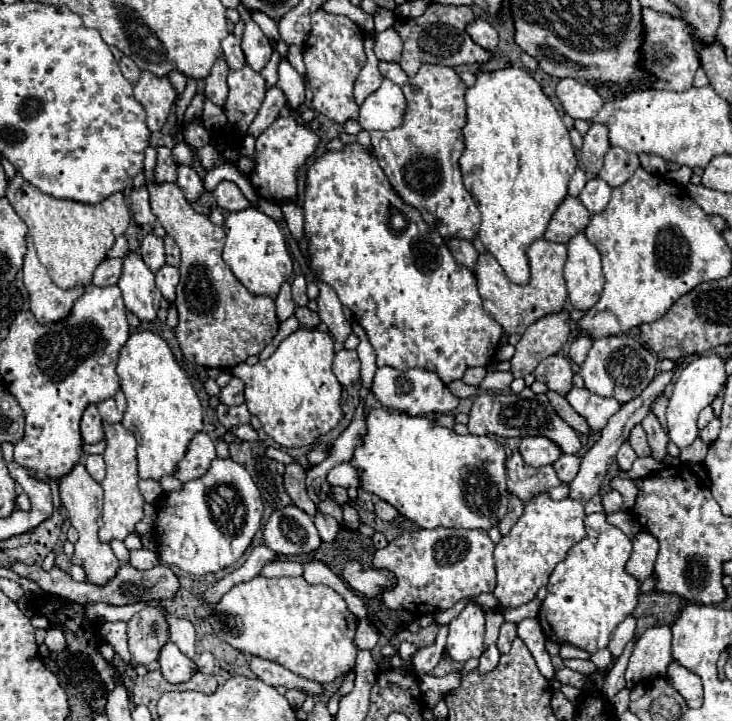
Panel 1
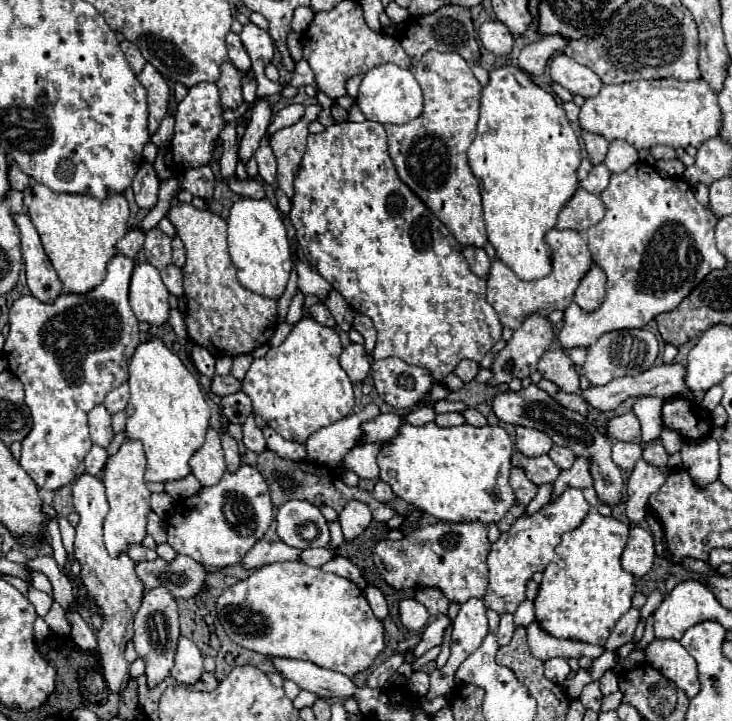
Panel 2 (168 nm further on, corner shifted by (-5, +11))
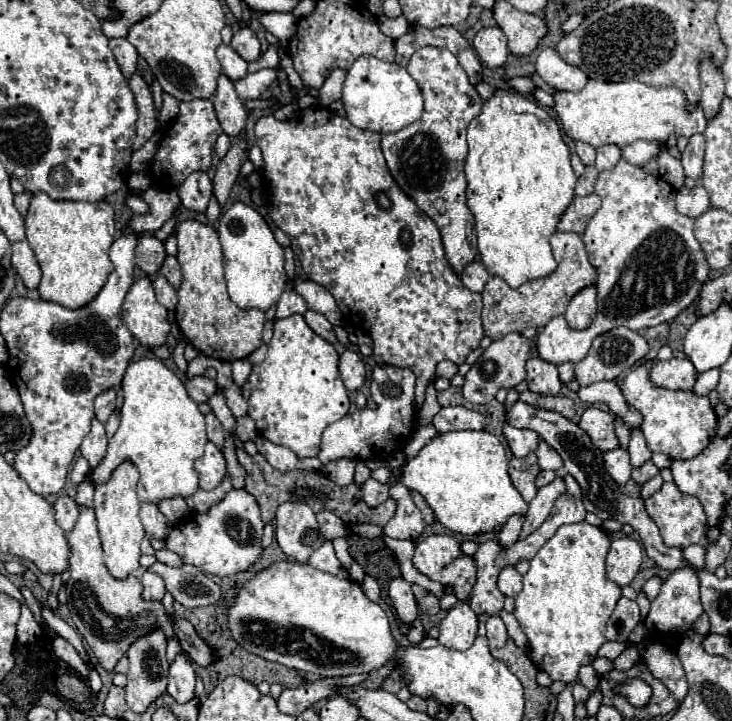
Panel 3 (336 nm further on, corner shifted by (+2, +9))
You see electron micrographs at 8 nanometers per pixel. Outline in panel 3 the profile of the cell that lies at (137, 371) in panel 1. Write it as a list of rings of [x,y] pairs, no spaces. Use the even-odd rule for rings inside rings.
[[[145,357],[127,367],[127,373],[123,377],[123,393],[125,393],[125,401],[121,407],[121,425],[117,433],[109,439],[109,449],[107,449],[105,459],[97,467],[91,469],[89,481],[93,483],[93,487],[97,487],[105,483],[123,461],[131,461],[141,473],[141,479],[139,479],[139,501],[141,503],[157,505],[161,499],[191,497],[199,489],[199,475],[193,463],[195,459],[203,455],[207,435],[205,435],[205,419],[201,411],[197,409],[197,403],[189,399],[183,381],[171,369],[167,369],[163,361]]]

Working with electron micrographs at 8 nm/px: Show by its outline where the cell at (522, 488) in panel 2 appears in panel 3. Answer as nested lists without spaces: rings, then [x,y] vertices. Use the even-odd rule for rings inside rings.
[[[529,453],[527,457],[513,457],[509,461],[509,477],[513,481],[513,485],[517,487],[517,491],[523,495],[523,499],[529,503],[535,493],[537,493],[537,487],[535,487],[535,479],[539,475],[539,465],[537,465],[537,455],[535,453]]]

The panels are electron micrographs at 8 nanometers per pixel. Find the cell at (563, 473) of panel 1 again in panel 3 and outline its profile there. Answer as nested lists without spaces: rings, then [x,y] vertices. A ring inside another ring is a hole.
[[[543,439],[539,441],[539,447],[537,447],[537,457],[539,457],[539,467],[541,469],[551,469],[551,471],[559,471],[561,467],[563,467],[563,459],[561,459],[561,455],[553,449],[553,447],[549,447]]]

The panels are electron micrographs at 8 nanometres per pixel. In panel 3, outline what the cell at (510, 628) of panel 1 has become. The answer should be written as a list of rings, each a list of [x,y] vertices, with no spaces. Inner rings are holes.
[[[491,615],[487,619],[487,641],[489,641],[489,649],[501,649],[507,641],[507,631],[505,625],[501,623],[499,615]]]

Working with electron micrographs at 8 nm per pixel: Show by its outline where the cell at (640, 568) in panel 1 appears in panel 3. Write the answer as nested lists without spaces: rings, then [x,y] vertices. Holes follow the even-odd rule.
[[[619,537],[611,543],[607,553],[607,579],[625,587],[633,581],[641,565],[641,545],[631,537]]]

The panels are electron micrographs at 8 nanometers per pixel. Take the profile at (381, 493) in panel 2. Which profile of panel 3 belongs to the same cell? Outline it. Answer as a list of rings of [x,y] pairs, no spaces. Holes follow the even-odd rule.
[[[367,479],[363,485],[361,485],[361,491],[363,491],[363,501],[369,505],[369,507],[377,507],[381,503],[385,503],[389,499],[389,493],[387,493],[389,485],[383,485],[375,479]]]

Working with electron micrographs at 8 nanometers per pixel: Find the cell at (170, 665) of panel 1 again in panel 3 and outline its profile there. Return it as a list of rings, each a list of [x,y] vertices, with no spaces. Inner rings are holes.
[[[177,655],[169,669],[169,695],[177,703],[187,703],[193,699],[193,689],[195,689],[195,671],[191,663],[185,659],[185,655]]]

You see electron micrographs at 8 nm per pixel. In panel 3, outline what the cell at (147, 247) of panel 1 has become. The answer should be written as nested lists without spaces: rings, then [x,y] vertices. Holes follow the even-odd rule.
[[[149,233],[139,239],[137,249],[135,249],[135,263],[143,273],[147,273],[147,275],[157,273],[161,263],[165,261],[165,257],[167,257],[167,253],[165,253],[163,241],[155,239]]]

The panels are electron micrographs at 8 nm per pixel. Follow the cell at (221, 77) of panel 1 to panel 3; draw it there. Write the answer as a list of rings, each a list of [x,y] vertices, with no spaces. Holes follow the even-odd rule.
[[[219,75],[217,93],[213,95],[213,105],[223,133],[229,137],[239,137],[245,129],[247,109],[243,107],[243,101],[235,93],[233,81],[225,75]]]

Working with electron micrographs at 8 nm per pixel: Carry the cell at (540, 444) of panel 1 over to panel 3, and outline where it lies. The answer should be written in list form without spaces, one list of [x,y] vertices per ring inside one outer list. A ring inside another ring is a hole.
[[[509,423],[503,425],[503,435],[511,447],[511,453],[515,457],[525,457],[529,453],[533,453],[537,449],[537,443],[539,443],[539,435],[535,431],[529,431],[529,429],[517,429]]]

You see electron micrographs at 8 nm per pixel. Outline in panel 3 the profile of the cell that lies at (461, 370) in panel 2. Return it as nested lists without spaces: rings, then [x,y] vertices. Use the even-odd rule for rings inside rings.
[[[441,361],[441,363],[437,363],[437,377],[451,379],[455,373],[457,373],[457,365],[453,361]]]

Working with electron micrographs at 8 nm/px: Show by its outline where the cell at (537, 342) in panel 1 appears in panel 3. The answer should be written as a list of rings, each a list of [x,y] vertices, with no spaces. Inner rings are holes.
[[[509,333],[503,339],[493,341],[465,375],[465,383],[461,387],[463,397],[469,403],[489,403],[499,389],[511,389],[517,383],[521,383],[525,379],[525,361],[529,357],[529,351],[531,341],[527,341],[519,333]]]

